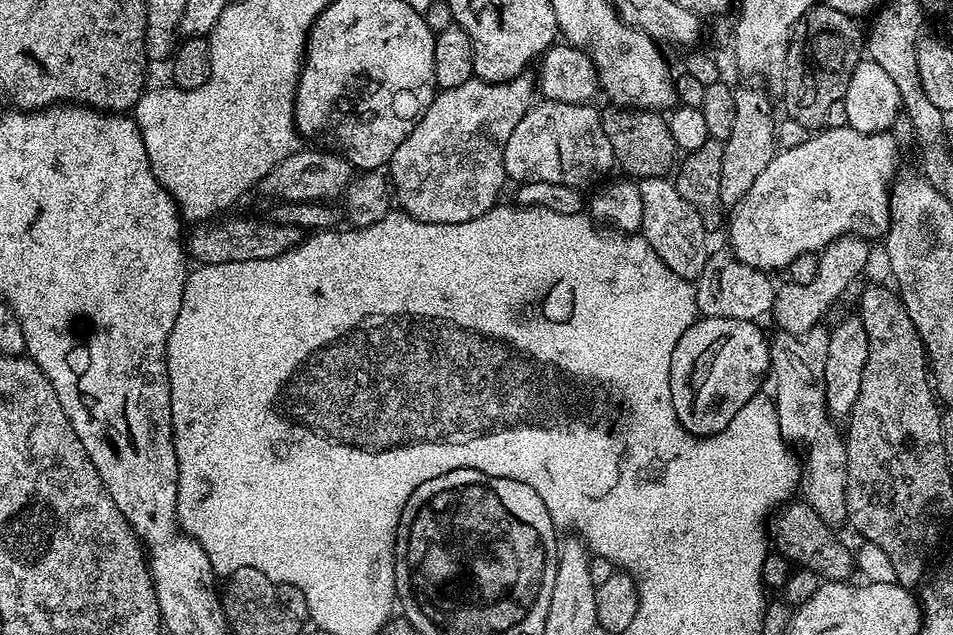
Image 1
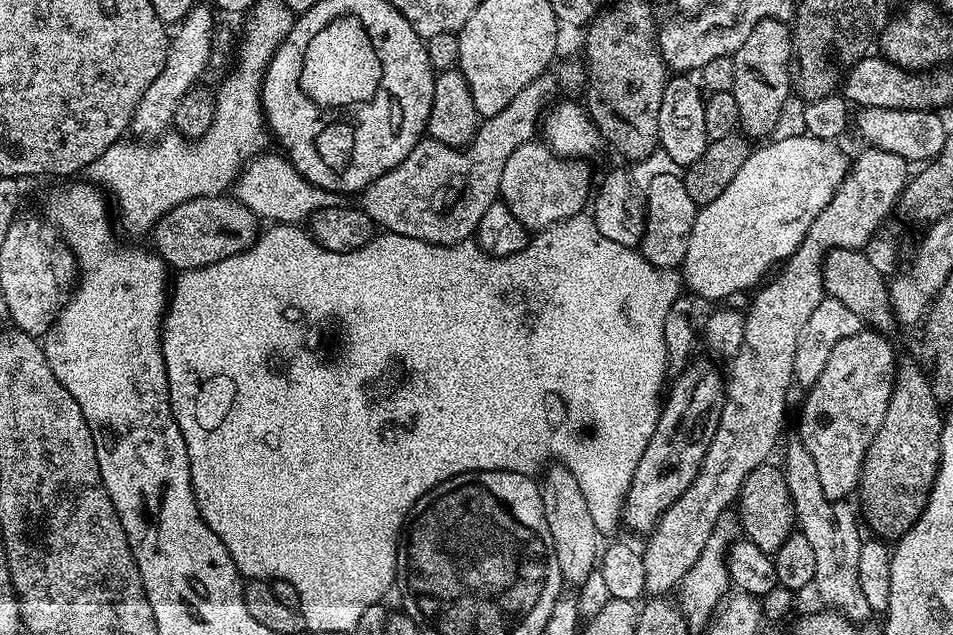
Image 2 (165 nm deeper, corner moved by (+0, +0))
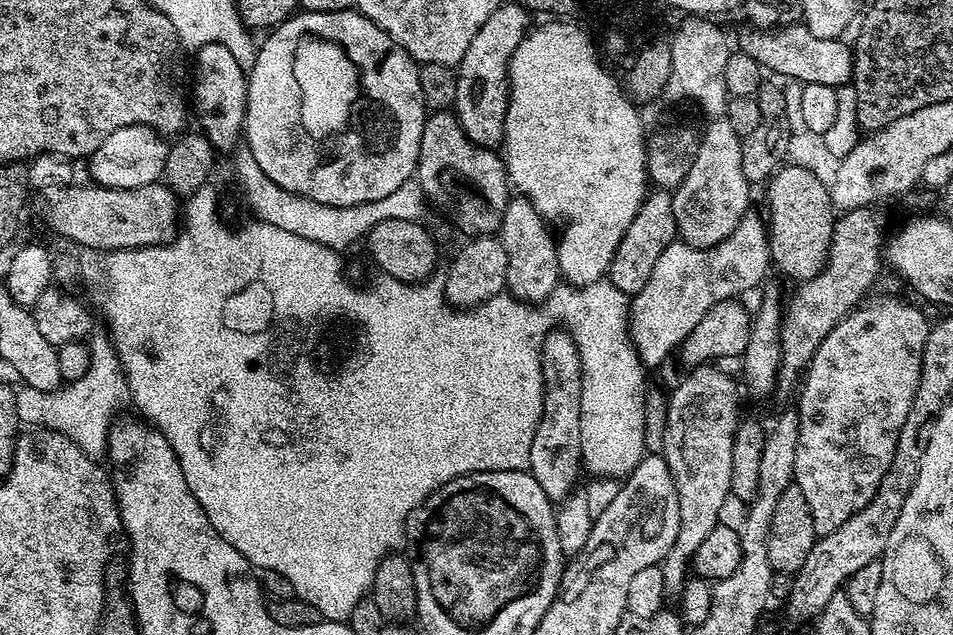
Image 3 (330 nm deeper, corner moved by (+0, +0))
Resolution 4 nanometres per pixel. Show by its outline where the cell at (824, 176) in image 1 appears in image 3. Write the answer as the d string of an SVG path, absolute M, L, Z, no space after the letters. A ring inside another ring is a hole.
M746 214L725 240L709 248L691 248L689 244L673 242L666 246L666 250L662 250L658 262L654 262L654 270L650 270L650 278L646 278L646 286L642 286L642 290L630 300L628 331L632 333L632 344L645 369L652 370L668 355L671 357L712 306L739 297L739 292L750 291L767 274L768 268L770 272L768 230L761 217L759 220L752 215Z

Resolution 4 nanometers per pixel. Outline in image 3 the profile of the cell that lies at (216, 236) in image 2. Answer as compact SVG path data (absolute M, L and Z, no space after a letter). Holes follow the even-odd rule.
M157 182L137 188L101 188L95 183L51 185L43 189L44 220L60 236L81 244L81 249L113 252L119 248L145 248L155 244L168 244L175 238L182 224L182 200L167 184Z

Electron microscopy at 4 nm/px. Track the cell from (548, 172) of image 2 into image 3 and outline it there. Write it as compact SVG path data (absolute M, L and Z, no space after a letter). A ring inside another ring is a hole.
M516 194L509 199L498 233L502 246L506 246L506 288L525 304L539 305L562 280L556 253L558 240L548 228L549 221L536 213L525 196Z

